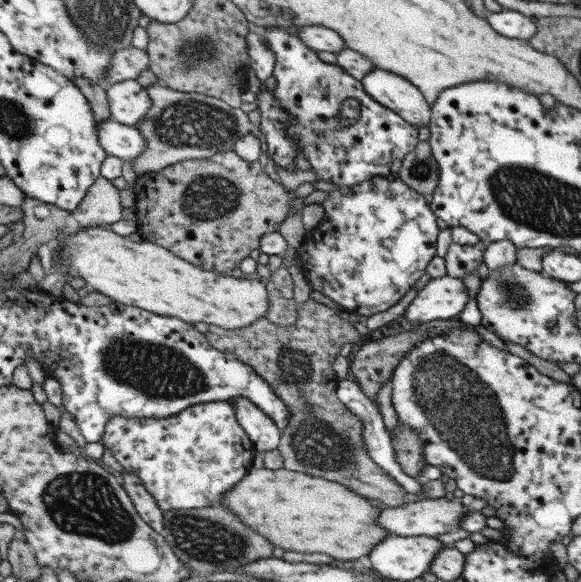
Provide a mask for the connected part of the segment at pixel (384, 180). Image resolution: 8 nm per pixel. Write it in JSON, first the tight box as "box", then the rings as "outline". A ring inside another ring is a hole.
{"box":[301,174,439,317],"outline":[[[388,174],[387,176],[373,176],[371,179],[353,184],[350,186],[340,186],[335,191],[330,191],[327,198],[322,202],[324,207],[324,218],[320,224],[309,231],[306,240],[301,247],[303,261],[301,262],[301,270],[304,277],[312,287],[313,291],[319,291],[323,295],[327,295],[333,301],[336,301],[343,310],[348,313],[355,313],[366,317],[373,314],[388,311],[392,305],[395,305],[404,295],[414,287],[415,283],[426,273],[427,265],[436,256],[436,241],[439,235],[439,227],[437,226],[437,216],[429,206],[429,201],[425,199],[418,191],[411,189],[397,174]]]}

